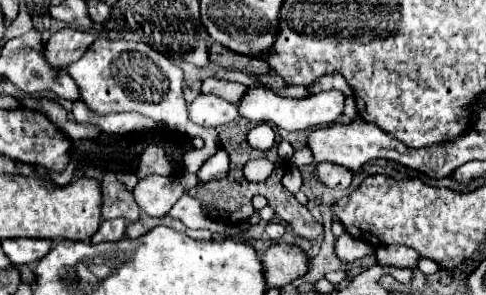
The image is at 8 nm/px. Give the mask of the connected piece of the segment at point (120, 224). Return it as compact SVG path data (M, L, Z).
M110 219L110 221L102 221L100 229L94 233L92 243L104 243L104 241L118 241L124 237L126 231L126 219Z

